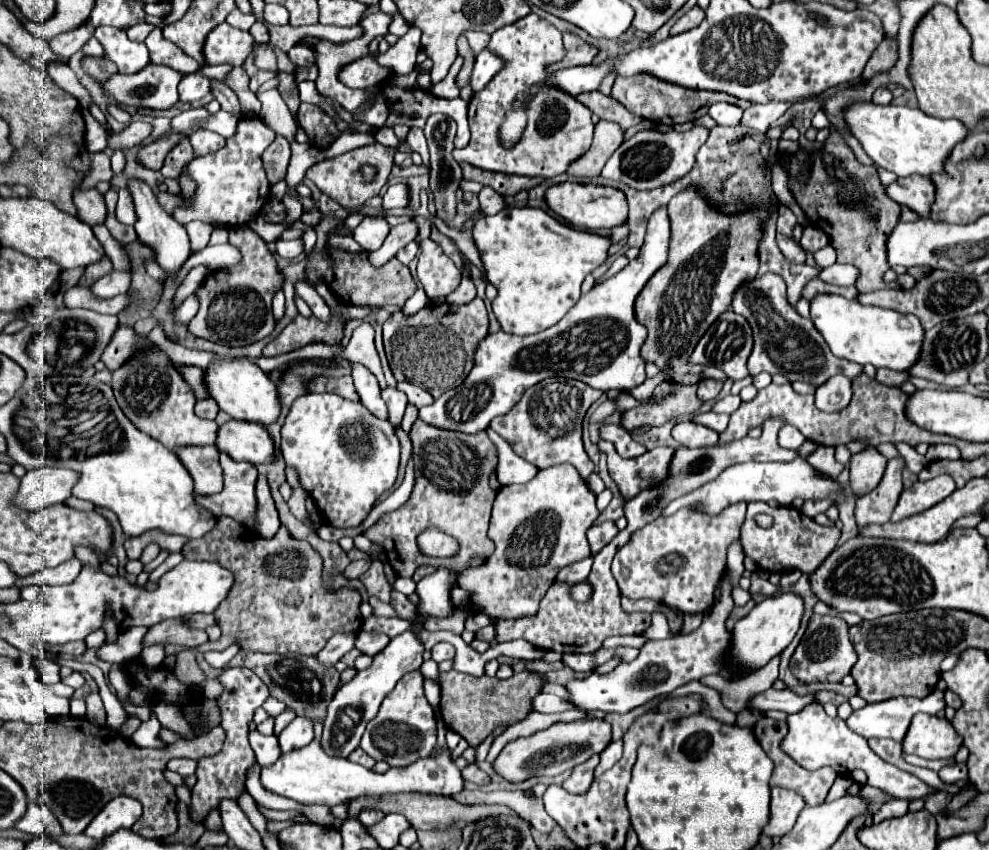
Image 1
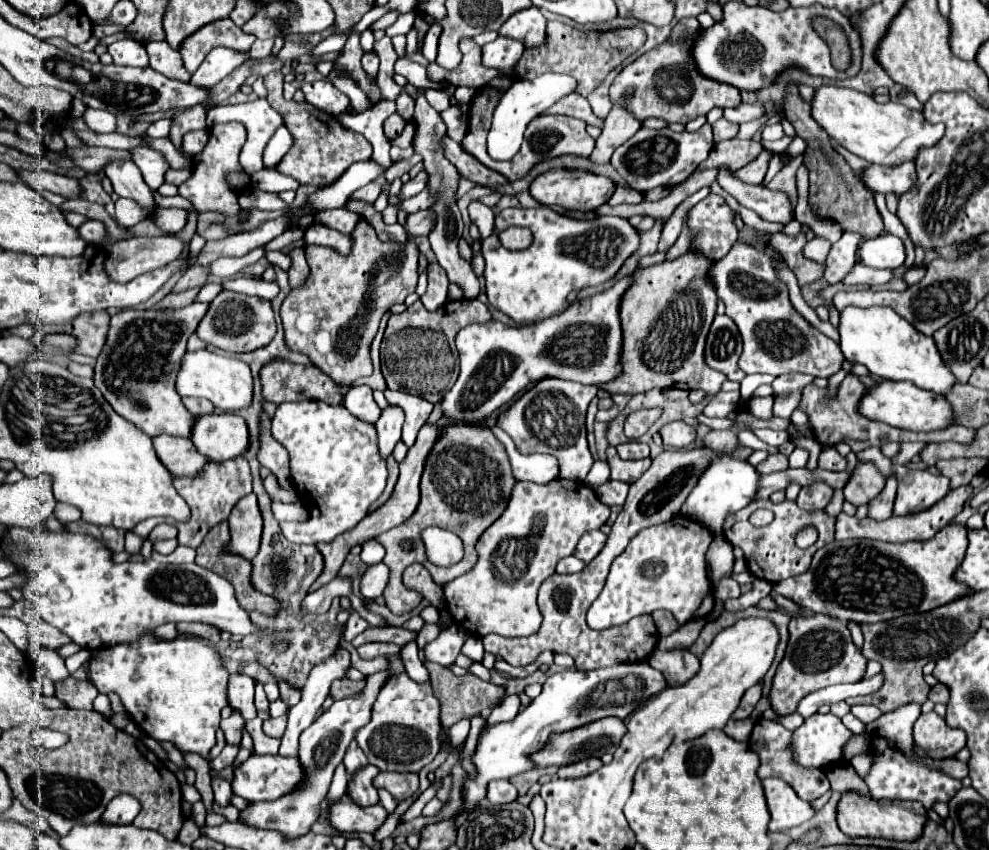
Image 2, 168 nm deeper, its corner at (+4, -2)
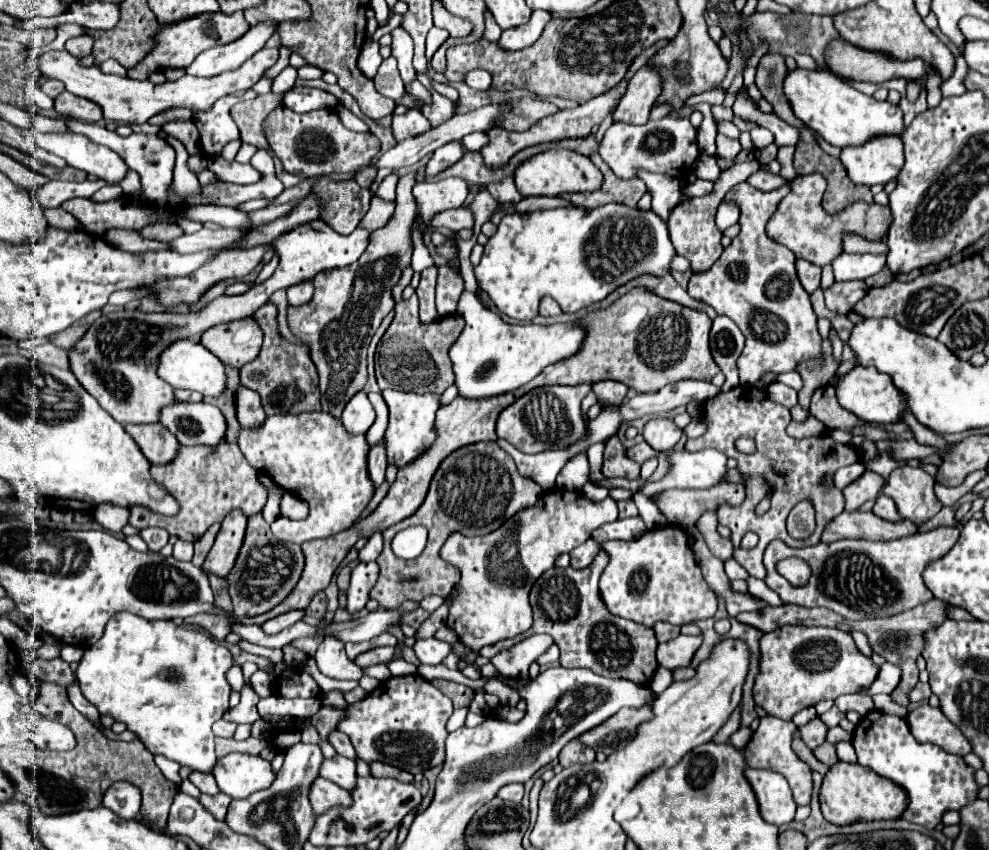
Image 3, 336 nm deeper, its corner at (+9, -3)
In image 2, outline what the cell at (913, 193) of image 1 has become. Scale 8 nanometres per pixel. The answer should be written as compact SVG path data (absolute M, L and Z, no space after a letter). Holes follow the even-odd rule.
M907 161L899 167L869 165L863 173L863 179L875 193L903 195L915 187L915 163Z

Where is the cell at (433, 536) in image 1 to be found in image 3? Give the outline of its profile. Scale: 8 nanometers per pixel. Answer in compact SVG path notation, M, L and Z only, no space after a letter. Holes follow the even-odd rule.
M552 490L542 496L538 506L518 512L488 536L468 538L458 532L452 534L440 554L462 572L446 622L458 634L458 642L480 652L482 646L526 632L532 626L528 602L532 584L544 570L554 566L560 554L584 544L592 530L614 520L618 520L618 506L612 498L590 502L578 492Z

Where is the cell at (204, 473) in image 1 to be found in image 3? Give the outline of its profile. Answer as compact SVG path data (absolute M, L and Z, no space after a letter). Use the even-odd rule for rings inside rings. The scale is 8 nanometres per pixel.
M126 424L124 430L132 436L150 464L168 464L178 454L178 440L160 424Z

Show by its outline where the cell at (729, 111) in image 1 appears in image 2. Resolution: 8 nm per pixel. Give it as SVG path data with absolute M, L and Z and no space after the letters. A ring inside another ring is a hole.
M741 103L739 107L733 107L733 109L723 109L723 117L731 123L745 123L745 121L751 121L751 119L757 119L763 115L763 107L761 105L747 105L747 103Z

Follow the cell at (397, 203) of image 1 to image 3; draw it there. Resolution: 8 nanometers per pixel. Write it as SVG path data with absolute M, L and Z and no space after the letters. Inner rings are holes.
M450 142L450 144L444 144L442 148L438 148L434 154L432 154L432 158L430 158L430 162L428 162L428 166L426 166L426 176L430 178L430 176L436 176L438 172L442 172L442 170L446 170L448 166L452 166L454 162L458 162L460 158L462 158L462 144L460 142Z

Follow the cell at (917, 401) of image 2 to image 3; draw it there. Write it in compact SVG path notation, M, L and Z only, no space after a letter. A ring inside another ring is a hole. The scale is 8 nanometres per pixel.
M858 364L850 372L838 376L834 382L834 388L836 388L836 398L838 398L840 406L870 424L900 422L900 412L906 410L902 392L898 392L898 388L892 384L890 376L876 372L876 368L866 368L866 366Z

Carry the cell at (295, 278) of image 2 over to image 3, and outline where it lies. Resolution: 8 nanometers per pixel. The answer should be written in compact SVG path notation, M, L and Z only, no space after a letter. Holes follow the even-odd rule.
M302 282L302 284L292 286L292 288L286 290L286 292L288 292L290 306L302 306L302 304L308 304L308 302L312 300L312 292L314 292L314 288L312 288L312 284Z

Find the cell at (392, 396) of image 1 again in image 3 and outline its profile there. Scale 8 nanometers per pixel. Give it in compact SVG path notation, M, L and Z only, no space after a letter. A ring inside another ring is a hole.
M384 440L376 448L370 450L368 454L368 472L374 488L378 488L384 482L384 472L386 472L386 450L384 450Z

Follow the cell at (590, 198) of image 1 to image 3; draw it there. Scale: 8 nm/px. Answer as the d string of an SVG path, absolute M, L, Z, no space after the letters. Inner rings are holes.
M546 150L528 160L524 160L514 170L514 182L522 196L558 196L562 192L592 192L602 184L602 172L590 162L588 156L582 156L572 150Z

